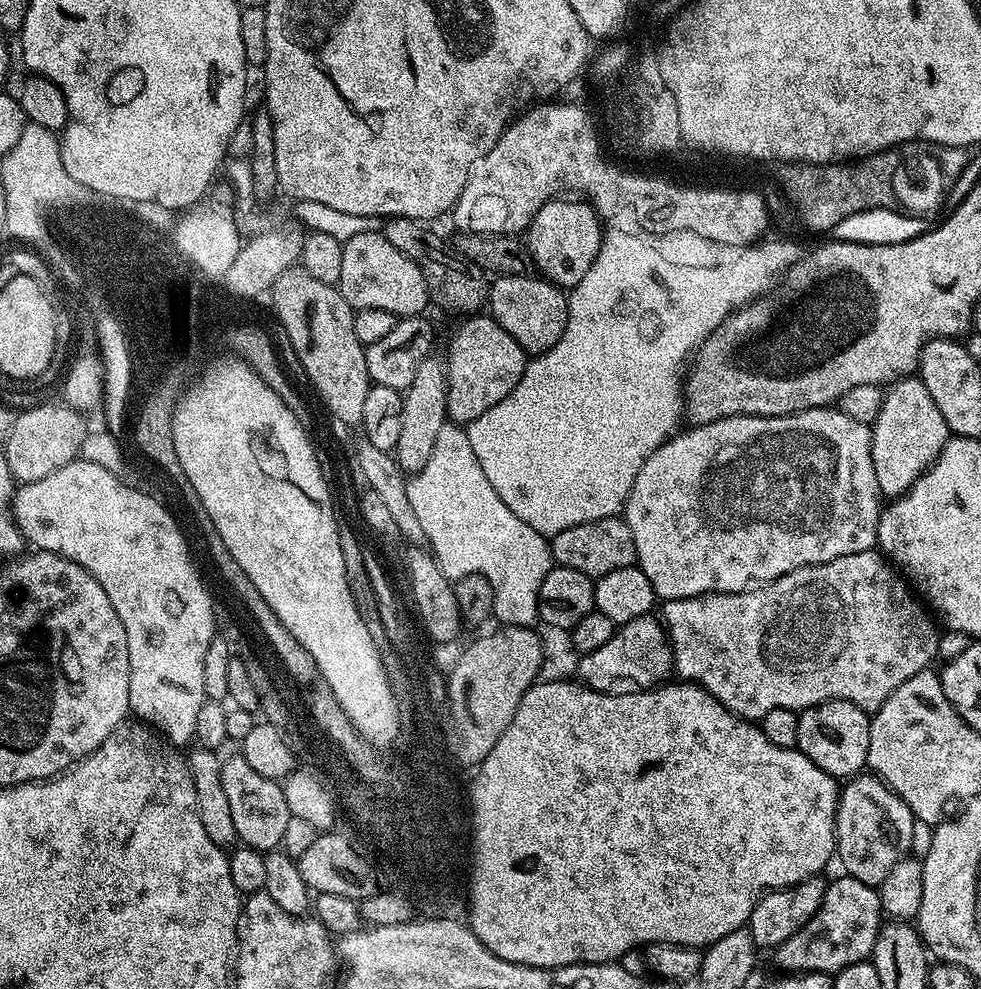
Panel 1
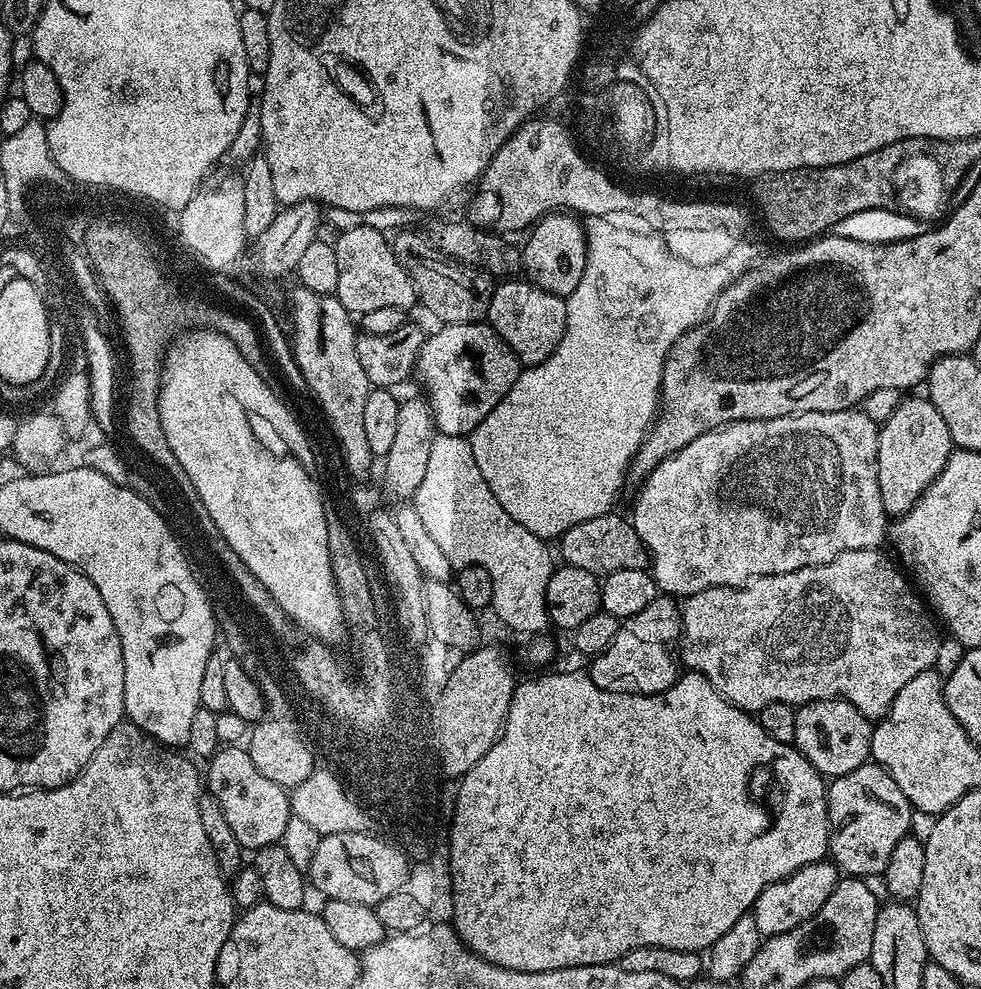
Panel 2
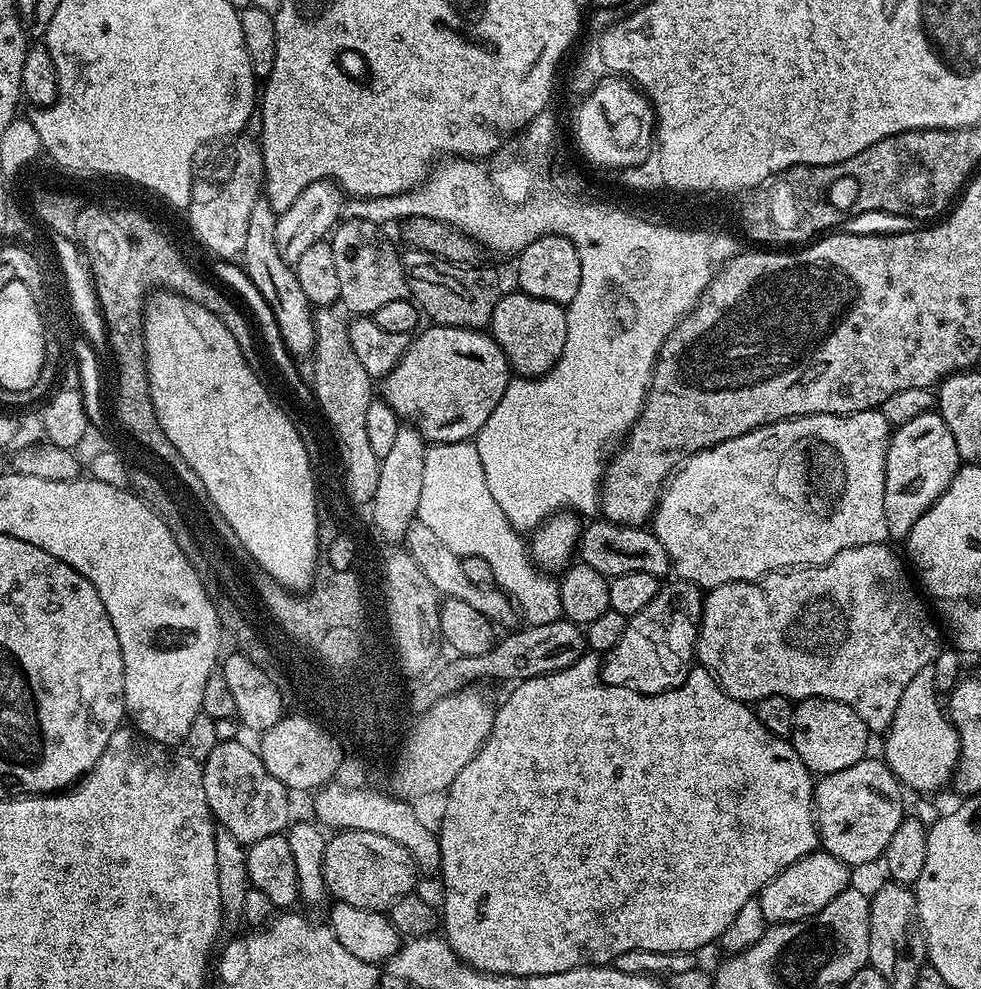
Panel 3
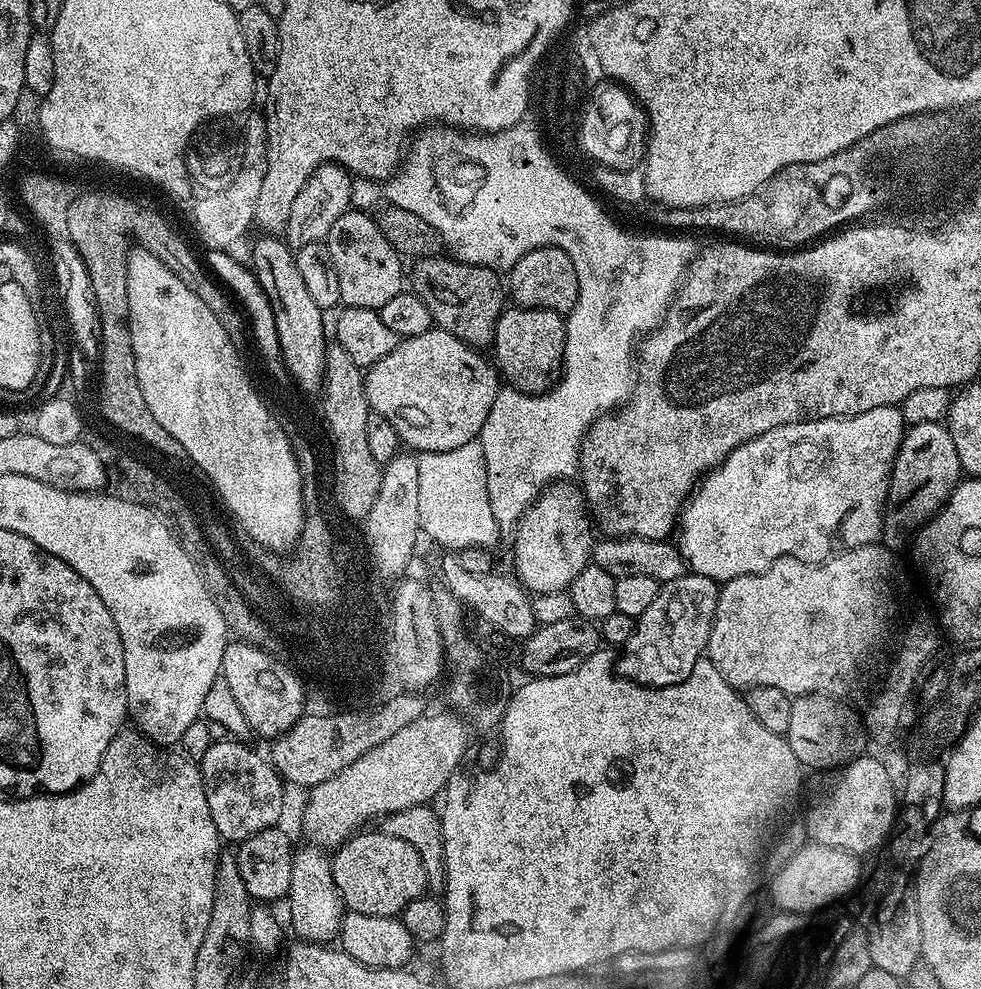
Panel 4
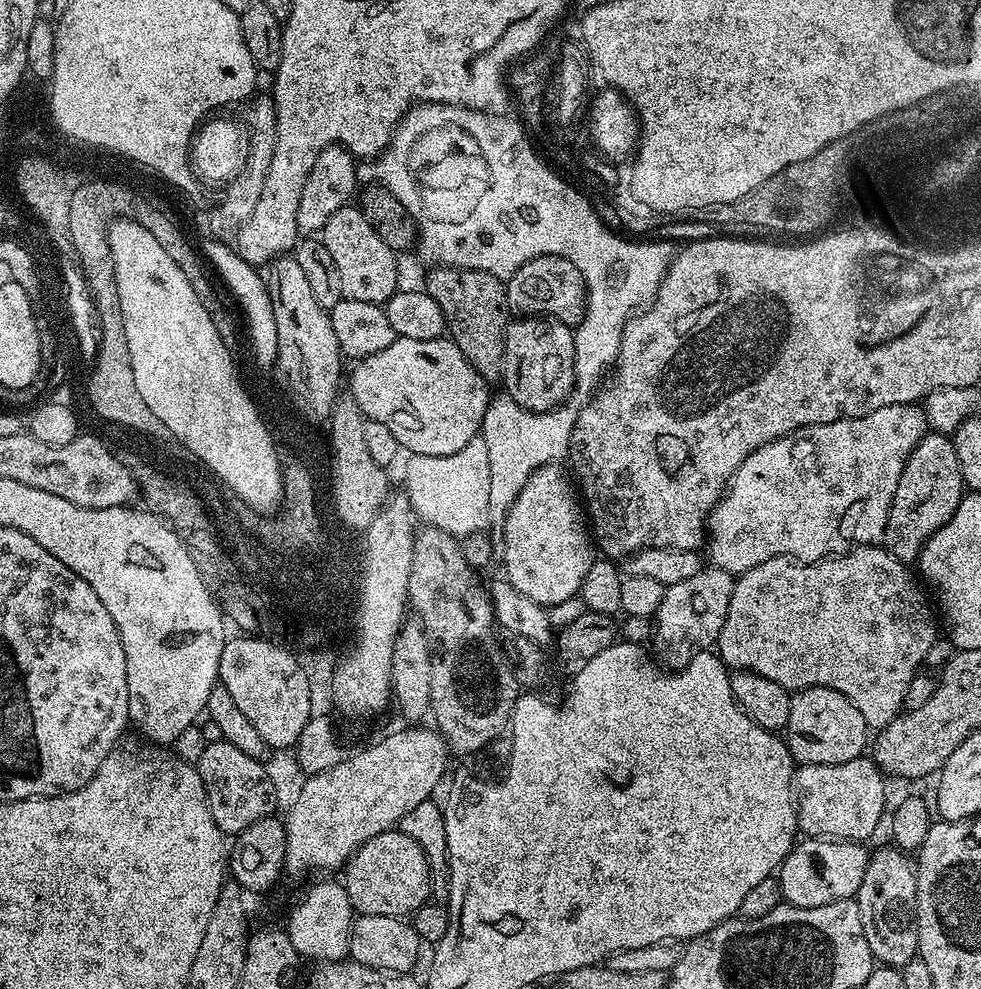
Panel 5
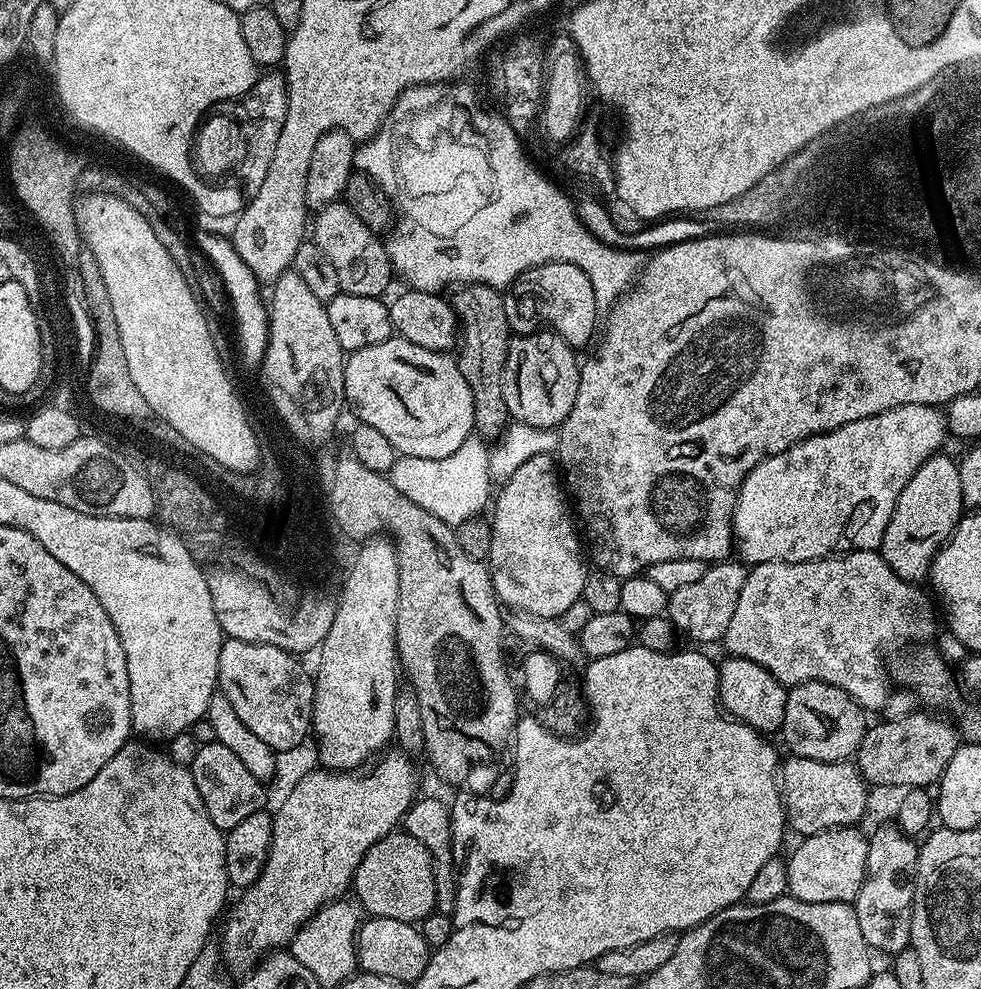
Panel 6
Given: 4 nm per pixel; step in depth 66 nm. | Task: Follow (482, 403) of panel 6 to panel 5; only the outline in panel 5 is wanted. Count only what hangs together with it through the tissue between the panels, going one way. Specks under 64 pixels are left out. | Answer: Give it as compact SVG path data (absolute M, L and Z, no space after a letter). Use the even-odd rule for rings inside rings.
M436 266L428 276L426 290L443 312L449 339L489 382L499 379L503 371L505 330L510 322L508 290L505 281L484 270Z

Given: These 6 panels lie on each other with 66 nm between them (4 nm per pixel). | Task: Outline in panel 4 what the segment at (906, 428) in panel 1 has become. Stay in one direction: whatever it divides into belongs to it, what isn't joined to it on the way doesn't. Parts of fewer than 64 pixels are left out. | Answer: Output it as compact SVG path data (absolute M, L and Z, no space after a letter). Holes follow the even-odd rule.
M940 422L911 425L892 463L888 497L883 508L883 547L897 550L907 540L909 543L918 529L943 508L961 479L958 450L954 450L954 438L947 427Z

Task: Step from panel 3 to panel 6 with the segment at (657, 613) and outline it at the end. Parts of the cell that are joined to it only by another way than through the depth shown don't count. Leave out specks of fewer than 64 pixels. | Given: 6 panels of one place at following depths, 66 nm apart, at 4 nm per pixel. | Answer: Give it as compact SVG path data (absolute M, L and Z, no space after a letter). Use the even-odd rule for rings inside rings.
M716 562L706 570L706 574L702 574L702 578L698 578L698 582L690 582L690 586L682 586L682 590L671 593L668 598L668 611L666 613L672 622L673 629L677 633L685 632L692 640L697 640L697 645L708 646L704 644L712 644L723 641L726 634L726 626L730 626L730 618L734 615L734 606L738 606L738 594L742 594L742 586L746 582L749 569L743 563L735 562Z

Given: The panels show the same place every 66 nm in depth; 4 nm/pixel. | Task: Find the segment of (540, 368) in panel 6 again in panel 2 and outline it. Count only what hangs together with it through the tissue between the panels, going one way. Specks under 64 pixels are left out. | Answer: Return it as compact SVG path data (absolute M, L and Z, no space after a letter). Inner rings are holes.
M504 278L493 287L486 320L503 338L506 346L510 346L510 350L514 350L521 365L531 366L546 362L546 358L550 358L550 354L554 354L558 350L558 342L562 342L562 334L566 330L567 313L568 302L565 297L550 294L527 278Z

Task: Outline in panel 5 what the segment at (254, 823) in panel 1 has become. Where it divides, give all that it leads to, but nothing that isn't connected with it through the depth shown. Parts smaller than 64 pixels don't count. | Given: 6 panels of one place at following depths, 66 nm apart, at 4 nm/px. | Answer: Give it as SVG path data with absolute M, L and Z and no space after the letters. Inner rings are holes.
M225 740L208 744L206 750L202 750L198 767L202 786L206 790L206 802L210 806L210 818L214 818L218 830L235 834L273 815L276 808L275 794L265 765L250 758L250 754L242 754L238 746L230 746L230 742Z

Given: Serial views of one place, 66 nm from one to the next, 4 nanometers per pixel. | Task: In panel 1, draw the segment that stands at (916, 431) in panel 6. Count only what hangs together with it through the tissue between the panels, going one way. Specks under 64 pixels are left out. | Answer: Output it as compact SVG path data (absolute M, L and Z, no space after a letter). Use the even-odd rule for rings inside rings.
M829 406L827 408L811 408L808 411L795 412L794 415L784 416L727 416L709 424L697 424L689 427L689 429L689 432L681 431L679 434L665 440L661 448L654 449L650 454L650 458L646 458L642 470L638 470L638 478L634 478L634 486L630 490L628 501L625 502L622 513L622 518L630 526L630 534L634 534L636 564L644 571L646 578L650 578L650 586L654 586L657 597L661 601L688 600L692 596L705 596L707 592L742 592L751 584L768 583L769 580L776 580L786 573L802 570L806 565L825 564L828 561L833 561L834 558L845 557L846 554L869 552L877 545L877 526L882 511L882 494L878 488L878 478L875 477L874 473L872 430L869 425L862 422L854 422L854 418L846 418L846 414L842 414L839 407Z

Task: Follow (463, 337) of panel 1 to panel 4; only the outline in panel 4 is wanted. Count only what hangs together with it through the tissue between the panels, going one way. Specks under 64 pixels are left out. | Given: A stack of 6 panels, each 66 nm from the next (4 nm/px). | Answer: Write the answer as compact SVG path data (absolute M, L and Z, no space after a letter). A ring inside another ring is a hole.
M433 326L426 334L418 334L417 336L405 336L394 346L394 350L390 350L390 354L386 354L386 358L382 358L382 362L373 364L371 368L364 372L364 390L368 399L369 409L375 415L386 418L386 422L390 422L390 426L394 426L394 430L398 430L401 441L405 445L408 444L417 453L422 452L441 452L442 450L454 450L458 446L466 446L470 441L477 439L482 430L482 426L486 422L486 414L490 414L490 406L494 406L494 398L499 394L502 387L501 377L498 375L498 369L491 359L488 360L483 356L483 351L477 350L475 347L468 345L464 341L460 341L450 334L447 330L437 326Z

